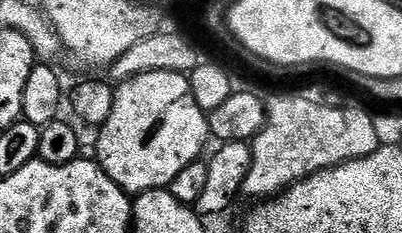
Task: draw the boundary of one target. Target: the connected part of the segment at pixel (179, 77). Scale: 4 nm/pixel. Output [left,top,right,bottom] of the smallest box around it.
[96,72,211,196]

